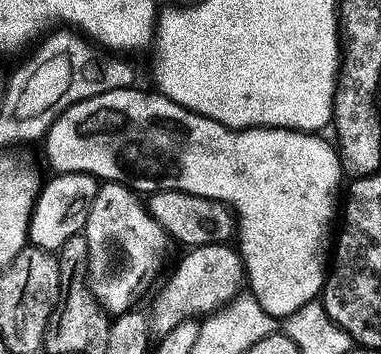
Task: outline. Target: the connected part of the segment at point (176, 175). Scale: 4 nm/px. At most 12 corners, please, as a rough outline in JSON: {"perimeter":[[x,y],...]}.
{"perimeter":[[108,91],[44,138],[58,175],[229,206],[248,289],[287,319],[326,288],[344,162]]}

